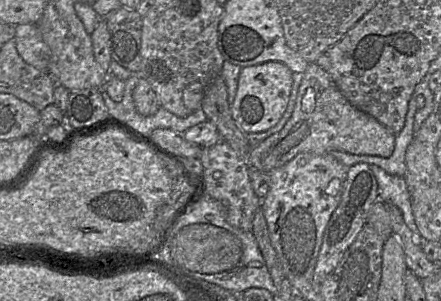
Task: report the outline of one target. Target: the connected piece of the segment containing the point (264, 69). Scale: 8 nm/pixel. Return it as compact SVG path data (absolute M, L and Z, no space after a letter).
M269 61L241 69L231 112L243 132L246 134L265 132L280 121L290 99L293 75L293 71L279 61Z

